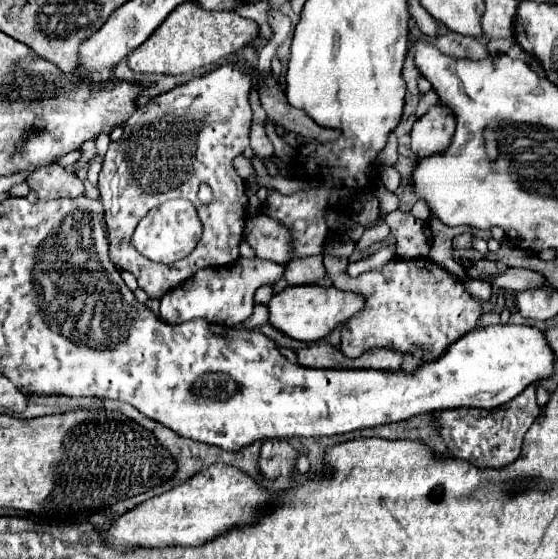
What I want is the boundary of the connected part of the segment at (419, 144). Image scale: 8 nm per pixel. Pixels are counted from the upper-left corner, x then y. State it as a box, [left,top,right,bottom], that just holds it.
[411,103,455,157]

